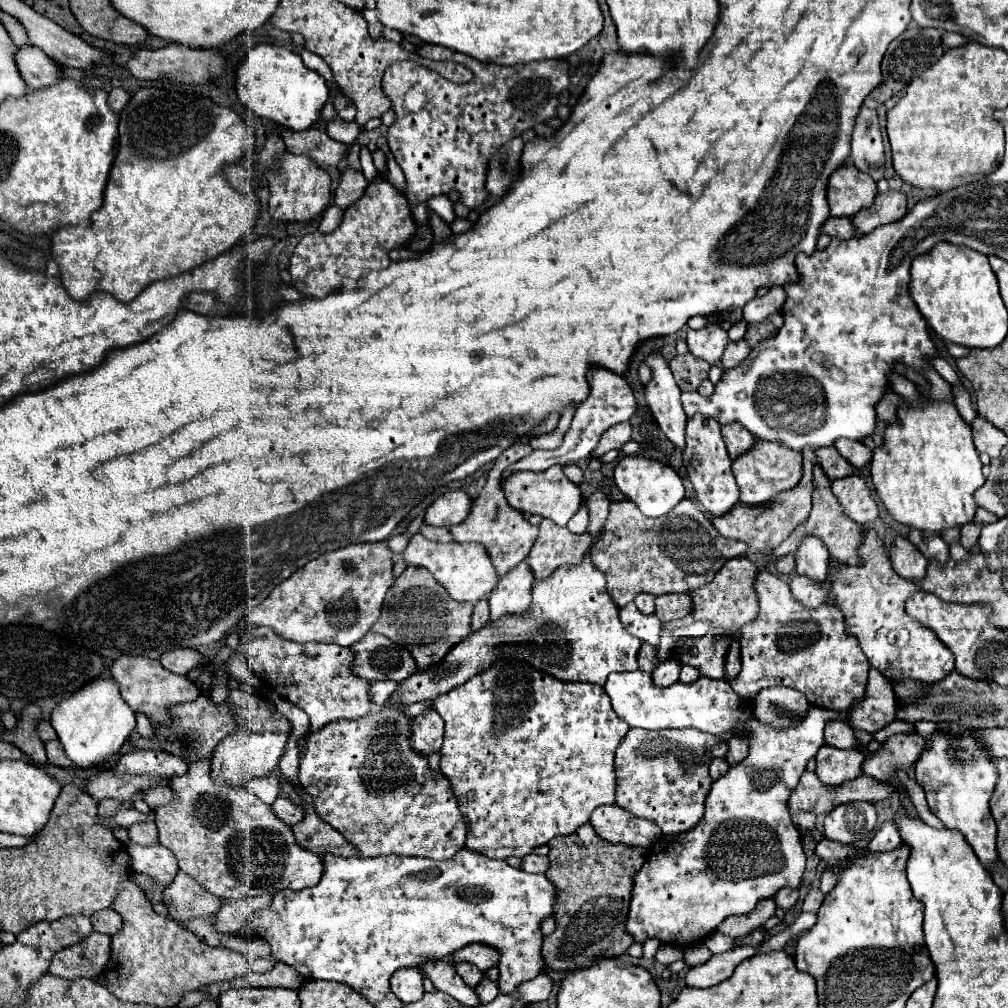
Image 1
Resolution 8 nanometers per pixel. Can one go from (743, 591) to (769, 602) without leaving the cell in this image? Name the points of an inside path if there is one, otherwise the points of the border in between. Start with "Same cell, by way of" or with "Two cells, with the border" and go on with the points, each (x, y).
Two cells, with the border (739, 642), (742, 639), (742, 632), (745, 627), (748, 624), (754, 623), (754, 620), (758, 617), (759, 602), (756, 589), (754, 588), (758, 571)

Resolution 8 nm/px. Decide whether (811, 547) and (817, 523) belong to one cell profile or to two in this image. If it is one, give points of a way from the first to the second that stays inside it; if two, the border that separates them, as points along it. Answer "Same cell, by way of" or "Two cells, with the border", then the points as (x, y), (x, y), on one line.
Two cells, with the border (794, 555), (806, 536), (815, 536), (824, 543), (832, 562)

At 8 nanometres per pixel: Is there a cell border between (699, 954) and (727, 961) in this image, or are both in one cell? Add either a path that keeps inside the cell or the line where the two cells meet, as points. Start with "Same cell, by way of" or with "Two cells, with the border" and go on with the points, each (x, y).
Two cells, with the border (687, 968), (694, 968), (694, 966), (705, 964), (713, 955)

